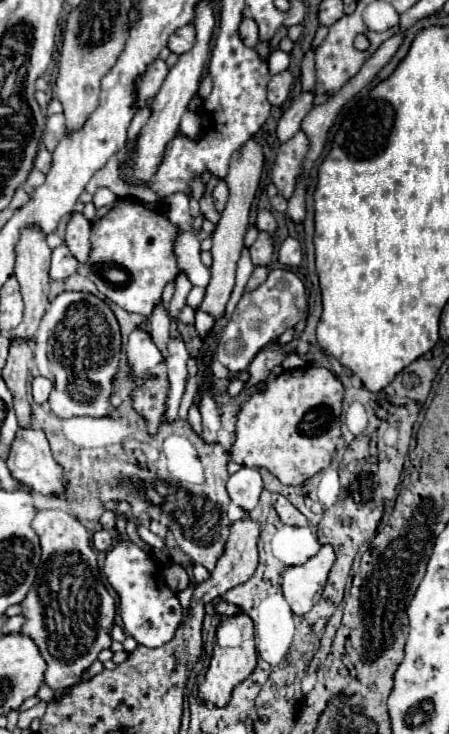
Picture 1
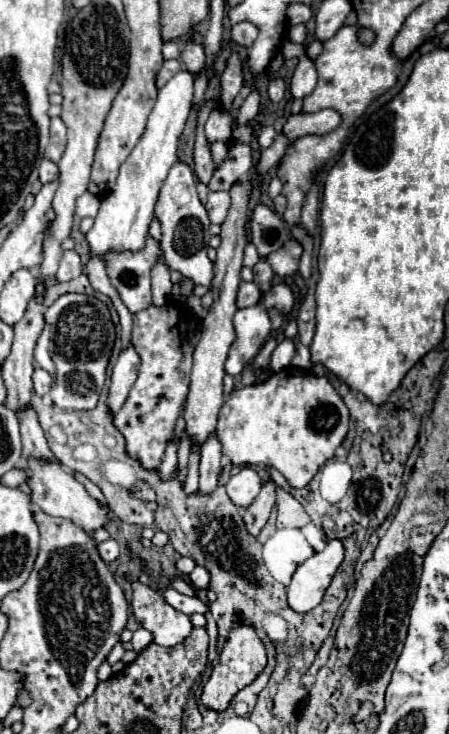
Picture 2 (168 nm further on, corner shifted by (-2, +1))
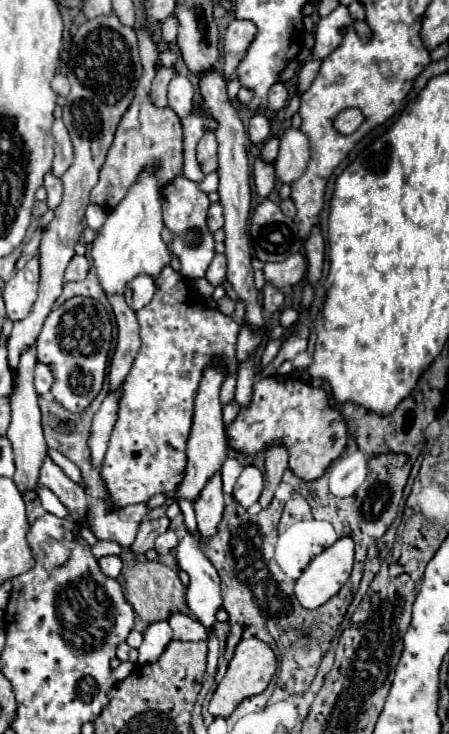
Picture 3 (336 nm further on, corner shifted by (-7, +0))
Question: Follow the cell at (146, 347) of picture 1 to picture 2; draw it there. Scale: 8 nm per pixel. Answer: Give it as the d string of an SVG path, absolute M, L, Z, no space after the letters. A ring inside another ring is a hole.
M129 346L127 350L121 352L117 364L113 366L111 386L107 392L107 408L111 414L117 414L121 410L137 374L139 374L139 356L133 350L133 346Z

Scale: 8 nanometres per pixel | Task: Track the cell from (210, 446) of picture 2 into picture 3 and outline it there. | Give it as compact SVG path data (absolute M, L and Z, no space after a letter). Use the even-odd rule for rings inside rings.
M216 473L208 479L202 493L194 501L198 531L202 537L212 535L216 531L216 523L220 521L220 515L224 511L224 493L222 493L222 475Z

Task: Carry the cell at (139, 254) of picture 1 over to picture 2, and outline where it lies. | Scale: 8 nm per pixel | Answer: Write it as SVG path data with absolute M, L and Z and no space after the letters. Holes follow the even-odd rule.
M147 238L147 246L141 252L115 252L109 254L107 274L117 288L123 304L129 312L139 312L151 304L151 266L161 256L159 242Z

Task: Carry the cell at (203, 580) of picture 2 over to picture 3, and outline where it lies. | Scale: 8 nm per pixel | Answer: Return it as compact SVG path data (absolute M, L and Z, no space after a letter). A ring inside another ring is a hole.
M180 499L178 501L182 513L184 513L184 523L188 533L182 533L180 543L176 547L176 561L178 561L178 569L184 569L190 575L190 585L188 585L188 607L190 613L200 619L200 623L204 623L206 629L212 629L216 623L216 611L222 607L222 597L220 597L220 577L216 573L216 569L212 567L212 563L204 557L204 553L200 551L198 543L196 543L196 519L194 519L194 505L188 499Z

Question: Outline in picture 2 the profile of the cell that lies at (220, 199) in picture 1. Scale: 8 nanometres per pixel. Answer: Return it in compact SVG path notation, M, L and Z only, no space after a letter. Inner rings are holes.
M209 192L207 204L205 204L205 208L209 212L209 220L213 224L223 224L223 220L227 218L229 204L231 204L229 192Z

